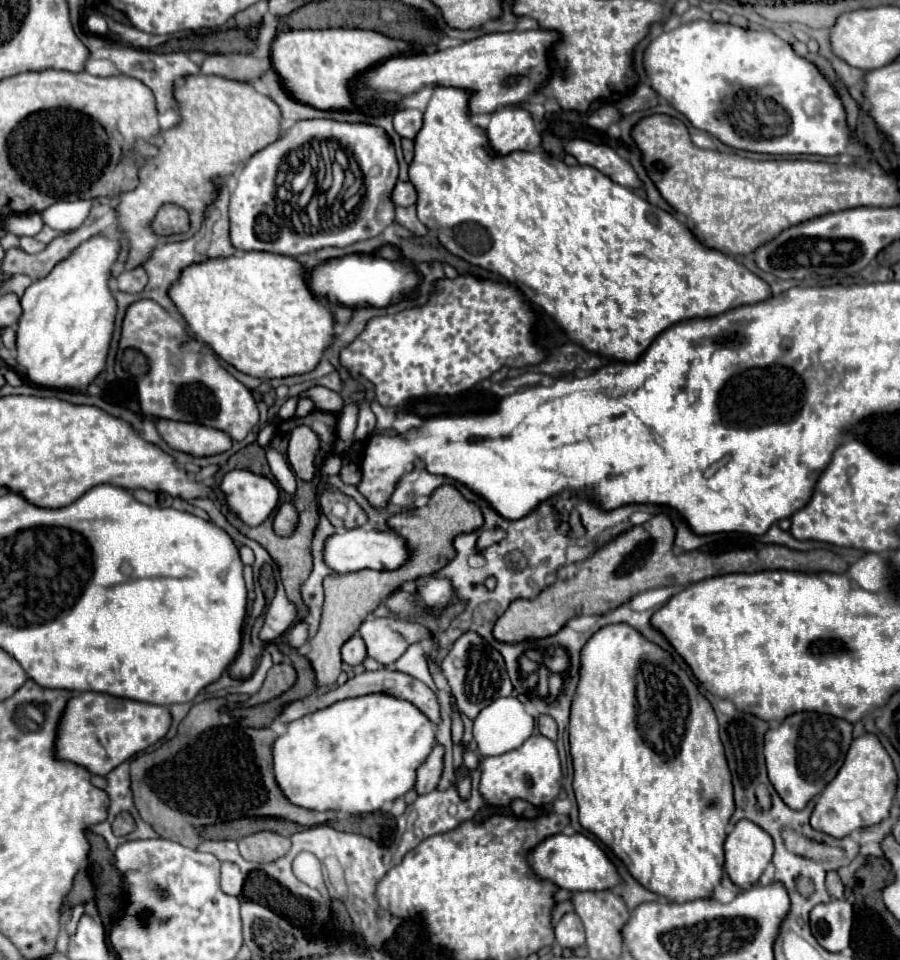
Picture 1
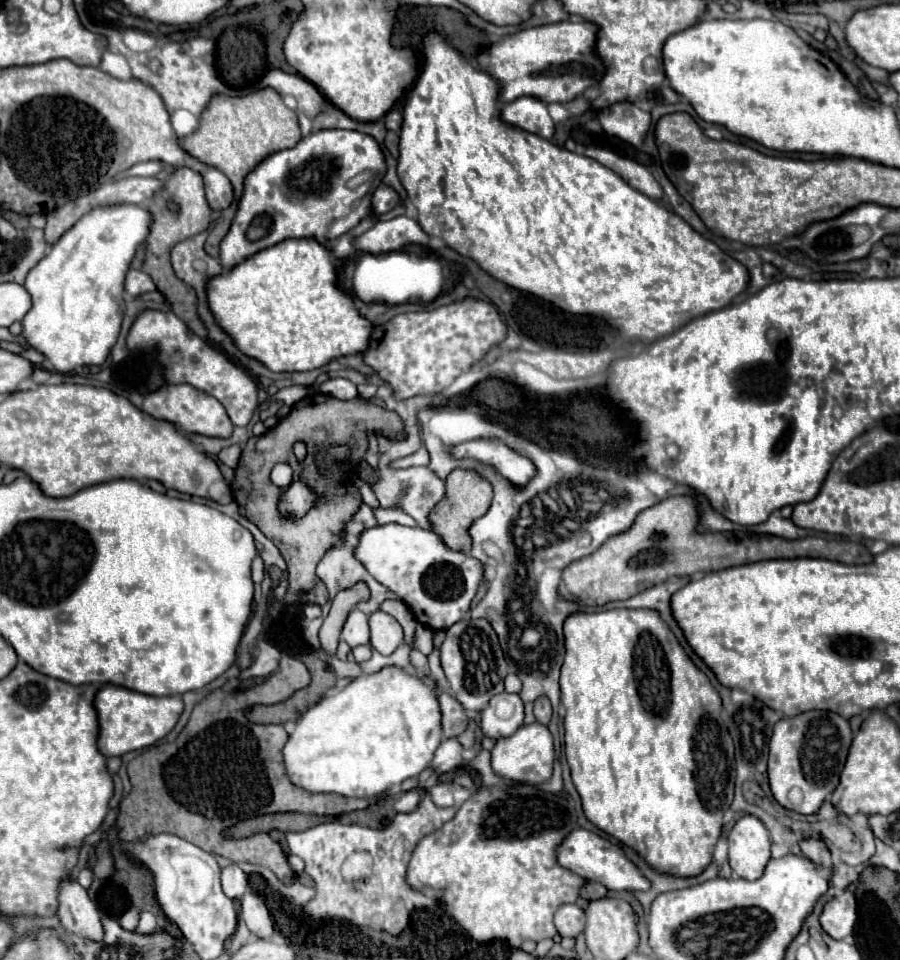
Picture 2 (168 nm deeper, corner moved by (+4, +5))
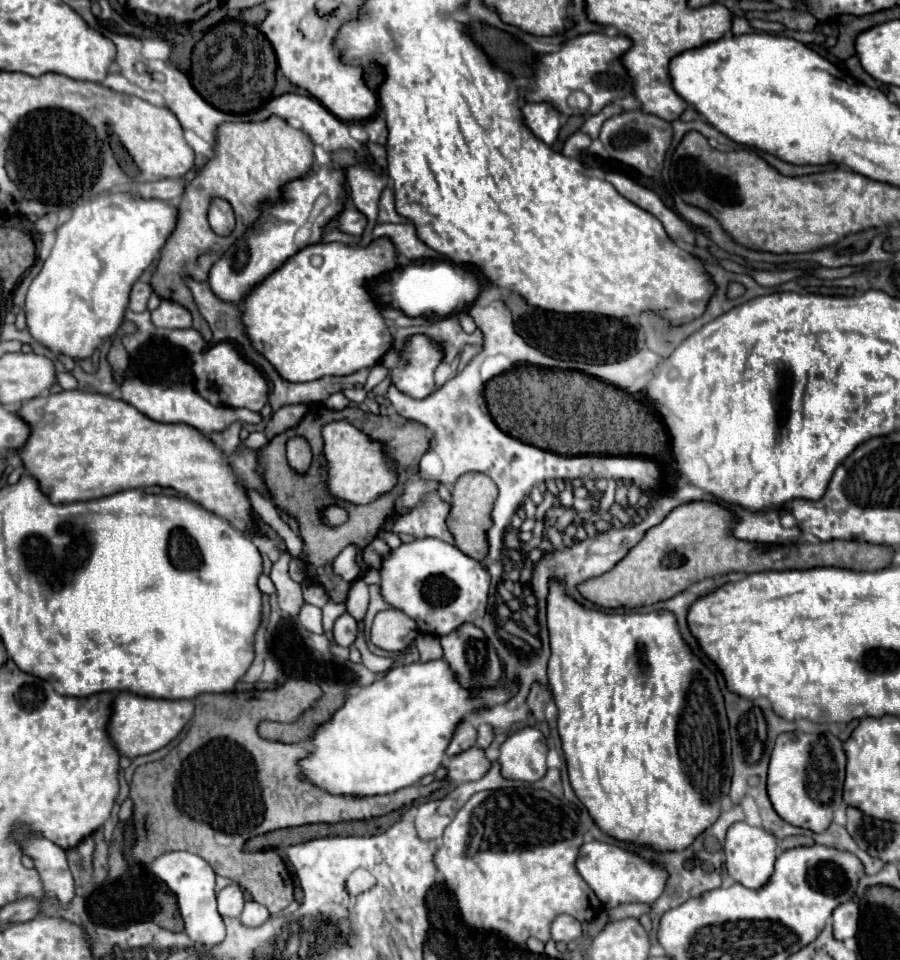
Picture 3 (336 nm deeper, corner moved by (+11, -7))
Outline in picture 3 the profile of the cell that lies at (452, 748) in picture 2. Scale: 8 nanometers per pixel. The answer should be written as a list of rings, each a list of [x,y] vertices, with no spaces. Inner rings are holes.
[[[472,746],[470,750],[446,760],[444,766],[448,768],[448,780],[458,784],[482,778],[490,770],[490,760],[482,748]]]

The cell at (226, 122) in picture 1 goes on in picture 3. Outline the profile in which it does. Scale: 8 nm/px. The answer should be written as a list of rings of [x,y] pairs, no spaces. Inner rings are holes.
[[[270,116],[268,120],[264,122],[228,122],[228,124],[222,124],[220,130],[218,130],[218,144],[216,144],[216,156],[210,158],[206,162],[206,166],[202,168],[202,172],[192,180],[188,182],[186,186],[186,192],[178,204],[178,210],[180,210],[180,216],[178,216],[178,224],[176,224],[176,230],[172,232],[172,236],[168,238],[166,246],[162,248],[162,258],[160,258],[160,264],[156,268],[156,272],[152,274],[152,288],[154,292],[160,296],[160,298],[166,298],[166,300],[172,300],[172,302],[178,302],[182,304],[186,310],[190,310],[190,314],[194,316],[194,328],[204,336],[206,342],[212,340],[212,332],[206,324],[206,320],[200,316],[198,308],[196,308],[196,302],[192,300],[192,292],[190,288],[184,284],[186,278],[194,278],[194,276],[188,276],[192,272],[192,268],[196,266],[196,260],[210,252],[214,244],[218,244],[220,236],[214,234],[214,230],[210,228],[208,224],[208,208],[210,208],[210,202],[214,198],[222,198],[226,202],[232,204],[234,208],[234,214],[236,214],[236,230],[232,234],[232,238],[240,238],[260,216],[260,208],[264,208],[264,204],[274,204],[276,200],[282,200],[282,192],[280,188],[296,178],[302,178],[310,172],[312,164],[314,164],[314,154],[312,154],[312,148],[310,148],[310,138],[302,132],[302,130],[296,130],[292,126],[288,126],[282,118],[278,116]]]

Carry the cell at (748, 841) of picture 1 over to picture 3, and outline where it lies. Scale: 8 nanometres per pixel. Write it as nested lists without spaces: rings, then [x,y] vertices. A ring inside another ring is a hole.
[[[736,822],[734,826],[728,828],[726,834],[726,844],[724,844],[724,852],[726,852],[726,870],[728,874],[748,886],[748,888],[760,888],[768,882],[768,878],[774,872],[774,862],[776,862],[776,846],[778,840],[776,836],[772,836],[772,832],[758,828],[758,826],[750,826],[746,822]]]

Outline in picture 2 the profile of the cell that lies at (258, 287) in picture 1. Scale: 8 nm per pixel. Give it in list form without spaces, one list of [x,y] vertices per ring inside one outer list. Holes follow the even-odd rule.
[[[283,240],[251,254],[229,272],[213,276],[211,284],[207,284],[207,304],[211,304],[211,312],[215,312],[215,320],[219,320],[219,328],[235,340],[237,348],[245,356],[259,360],[271,372],[315,370],[337,356],[363,352],[373,328],[371,322],[357,312],[353,298],[337,286],[337,268],[339,260],[319,242]]]

